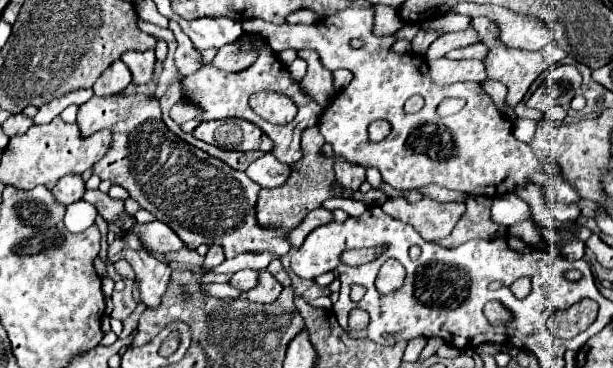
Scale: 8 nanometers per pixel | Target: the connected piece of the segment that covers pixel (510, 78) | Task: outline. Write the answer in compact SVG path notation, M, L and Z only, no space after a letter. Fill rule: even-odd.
M473 18L471 26L479 32L481 42L489 48L489 54L487 54L487 58L483 60L485 72L487 72L487 80L499 80L499 82L503 82L503 84L507 86L507 90L509 90L509 94L507 94L507 104L509 104L511 108L515 108L515 106L523 100L525 92L529 90L529 86L533 84L533 80L535 80L541 72L545 72L547 68L559 64L559 60L567 56L567 54L565 54L559 46L555 46L555 44L547 44L545 48L541 48L541 50L537 50L537 52L527 52L527 50L519 50L519 48L509 48L509 46L505 46L505 44L501 42L499 32L497 32L497 24L493 24L493 20L489 20L489 18Z

